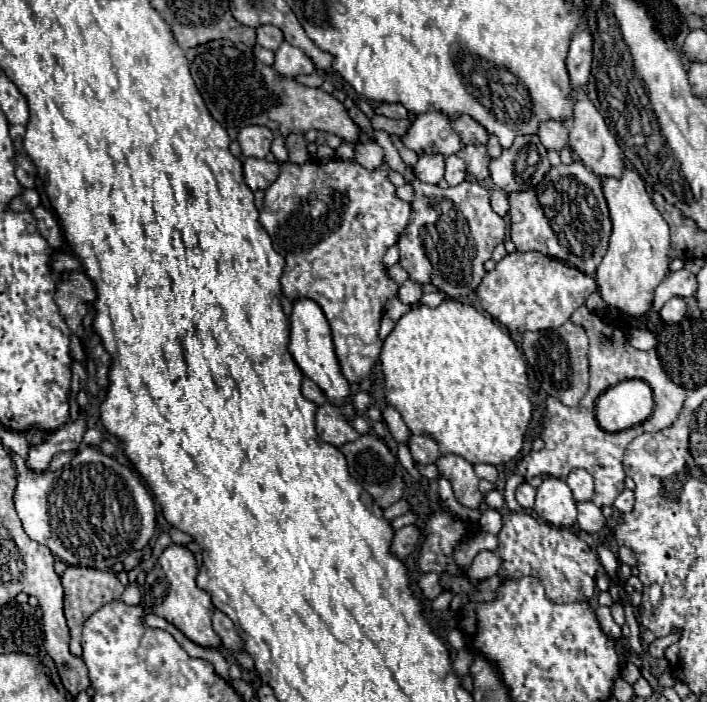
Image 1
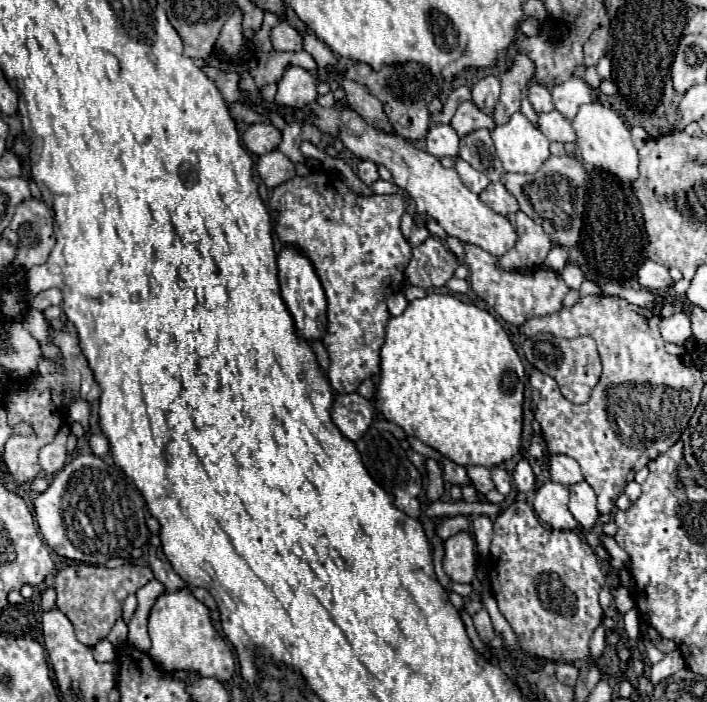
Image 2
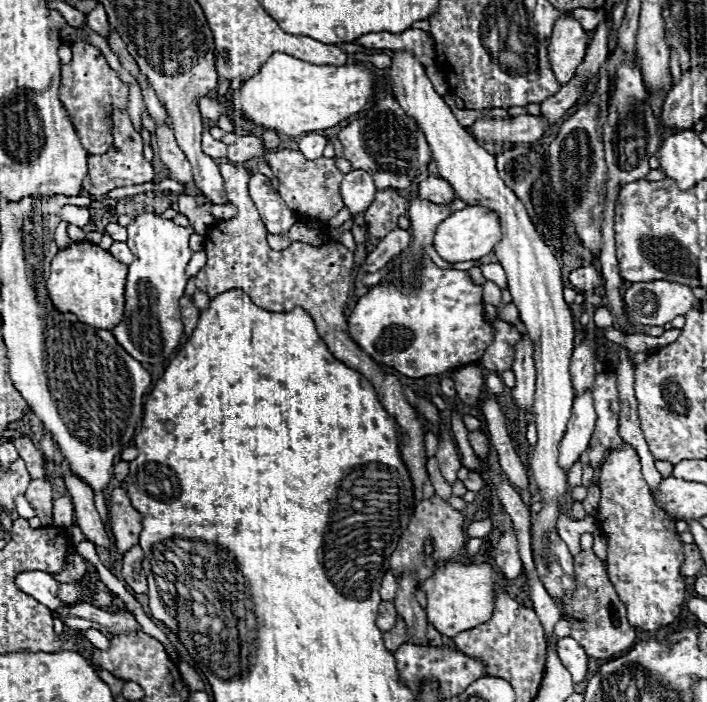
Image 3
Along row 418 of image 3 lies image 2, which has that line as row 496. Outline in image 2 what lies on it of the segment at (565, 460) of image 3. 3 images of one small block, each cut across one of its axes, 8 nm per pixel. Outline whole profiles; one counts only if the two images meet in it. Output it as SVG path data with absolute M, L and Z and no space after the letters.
M578 482L578 484L568 486L568 492L570 492L568 506L570 506L572 516L578 520L578 524L584 530L590 530L600 516L598 510L596 510L594 490L588 486L588 482Z

